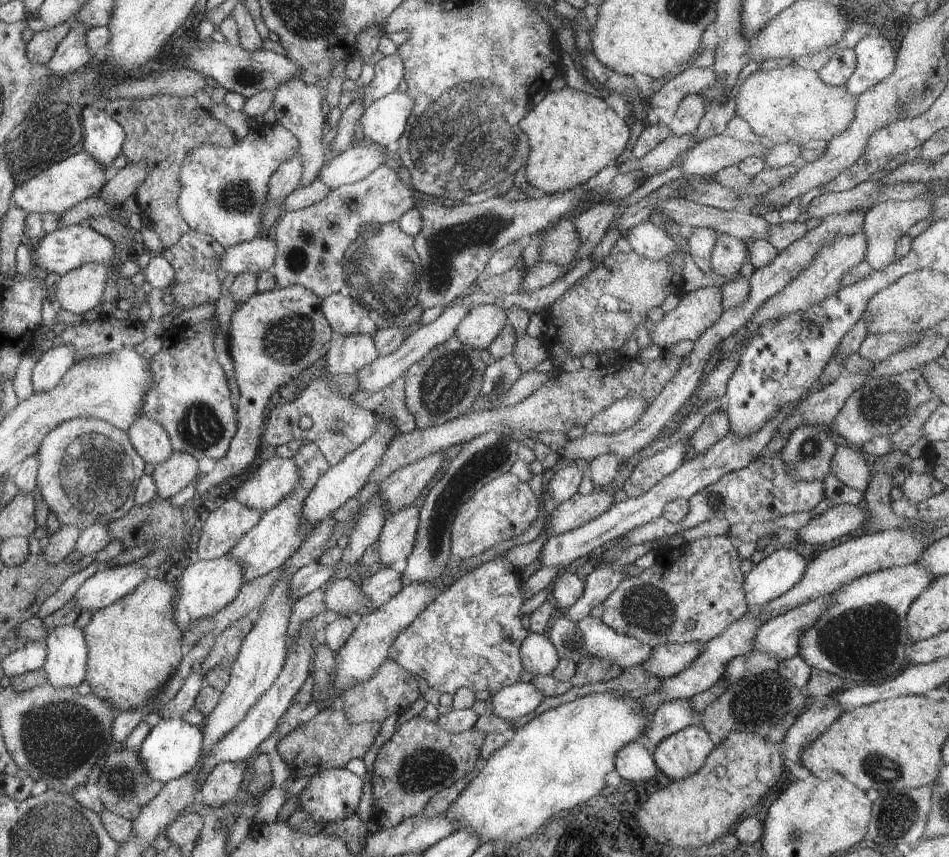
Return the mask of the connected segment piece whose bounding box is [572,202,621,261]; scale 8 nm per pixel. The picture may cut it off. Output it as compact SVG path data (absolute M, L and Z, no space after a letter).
M596 203L572 219L581 240L576 261L591 256L620 211L614 203Z

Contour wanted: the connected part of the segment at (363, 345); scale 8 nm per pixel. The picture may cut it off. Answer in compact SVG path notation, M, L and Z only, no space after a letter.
M339 335L326 352L324 369L332 375L354 375L379 356L372 335Z

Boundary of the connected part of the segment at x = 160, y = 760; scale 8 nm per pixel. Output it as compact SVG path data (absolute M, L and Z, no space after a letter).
M161 717L156 724L152 725L147 737L137 750L150 778L166 784L193 770L194 766L201 760L203 744L202 728L191 725L182 719Z

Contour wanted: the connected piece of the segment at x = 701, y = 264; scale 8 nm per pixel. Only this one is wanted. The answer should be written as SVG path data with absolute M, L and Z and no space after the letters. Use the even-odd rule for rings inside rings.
M696 227L685 230L685 237L690 252L697 267L704 272L713 272L711 267L711 252L720 235L708 227Z

